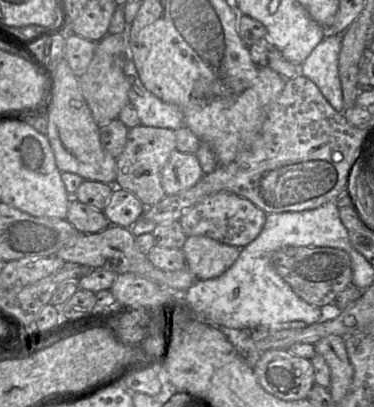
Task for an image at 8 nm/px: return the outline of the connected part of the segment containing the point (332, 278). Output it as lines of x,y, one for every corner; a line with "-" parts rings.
287,246
271,255
271,264
296,295
322,310
334,308
338,294
352,284
351,258
339,248

